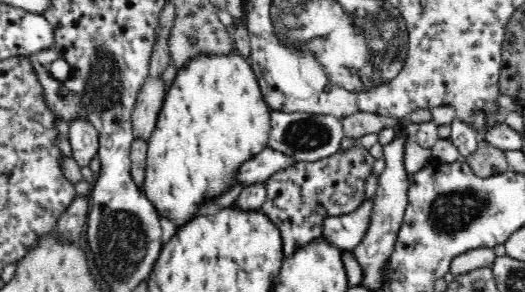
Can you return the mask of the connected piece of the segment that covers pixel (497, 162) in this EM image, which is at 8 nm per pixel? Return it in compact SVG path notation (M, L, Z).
M479 138L478 146L463 161L472 169L479 178L487 179L493 175L502 175L509 171L505 151L493 147L483 138Z

